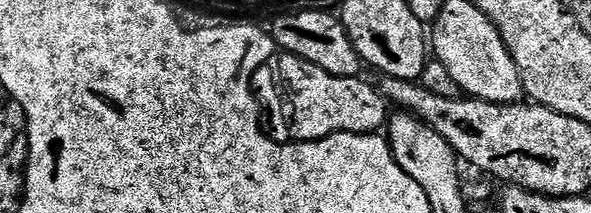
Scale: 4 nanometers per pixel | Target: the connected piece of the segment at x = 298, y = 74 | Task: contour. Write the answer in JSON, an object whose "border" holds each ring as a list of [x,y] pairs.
{"border":[[[287,53],[275,60],[274,67],[284,96],[289,140],[311,144],[313,139],[338,133],[371,135],[379,132],[390,118],[390,107],[384,96],[373,84],[371,87],[363,83],[363,78],[334,77],[326,69],[318,69],[318,65]]]}

